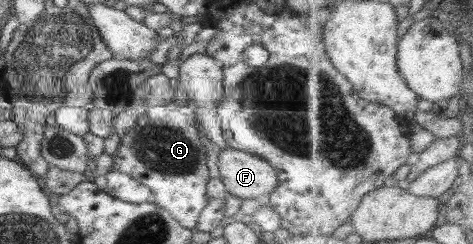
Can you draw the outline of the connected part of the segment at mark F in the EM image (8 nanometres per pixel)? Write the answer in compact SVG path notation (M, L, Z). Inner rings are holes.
M227 147L218 153L217 161L219 179L231 201L257 199L277 185L274 169L259 156Z

